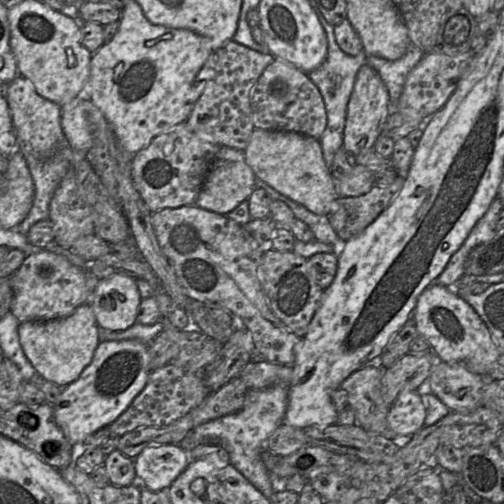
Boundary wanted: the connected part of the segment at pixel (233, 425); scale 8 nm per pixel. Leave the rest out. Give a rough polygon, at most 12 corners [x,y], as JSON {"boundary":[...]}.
{"boundary":[[288,385],[248,393],[243,407],[192,432],[218,442],[270,499],[261,454],[283,423]]}

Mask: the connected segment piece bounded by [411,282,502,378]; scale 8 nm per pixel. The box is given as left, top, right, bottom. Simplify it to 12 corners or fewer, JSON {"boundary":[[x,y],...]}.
{"boundary":[[437,282],[411,320],[441,361],[485,378],[502,362],[488,327]]}

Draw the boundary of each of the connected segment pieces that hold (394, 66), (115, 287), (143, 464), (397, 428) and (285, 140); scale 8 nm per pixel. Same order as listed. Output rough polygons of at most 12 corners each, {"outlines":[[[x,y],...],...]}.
{"outlines":[[[411,42],[394,61],[368,55],[389,93],[389,115],[424,53]],[[135,279],[99,281],[89,304],[99,327],[136,323],[141,300]],[[179,444],[134,458],[137,484],[168,490],[191,459]],[[417,390],[401,391],[387,423],[398,437],[412,437],[425,425]],[[254,129],[257,178],[317,215],[339,197],[319,139]]]}

